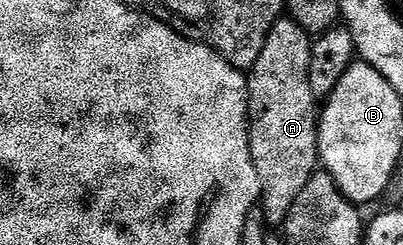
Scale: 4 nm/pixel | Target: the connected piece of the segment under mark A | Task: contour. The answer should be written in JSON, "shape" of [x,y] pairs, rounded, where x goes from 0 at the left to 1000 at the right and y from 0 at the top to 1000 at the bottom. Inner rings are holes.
{"shape":[[[695,78],[677,94],[677,110],[667,127],[667,143],[658,159],[658,192],[648,192],[648,224],[638,224],[638,257],[613,298],[613,506],[623,551],[623,629],[628,633],[628,665],[638,682],[638,714],[643,743],[653,767],[648,792],[648,849],[665,922],[692,927],[710,922],[712,882],[722,873],[722,849],[732,837],[737,796],[747,796],[747,780],[757,763],[757,747],[767,747],[767,731],[794,686],[792,653],[792,469],[794,449],[787,441],[787,404],[777,388],[777,355],[767,355],[767,241],[772,237],[772,192],[777,180],[774,139],[754,127],[734,86],[720,78]]]}

